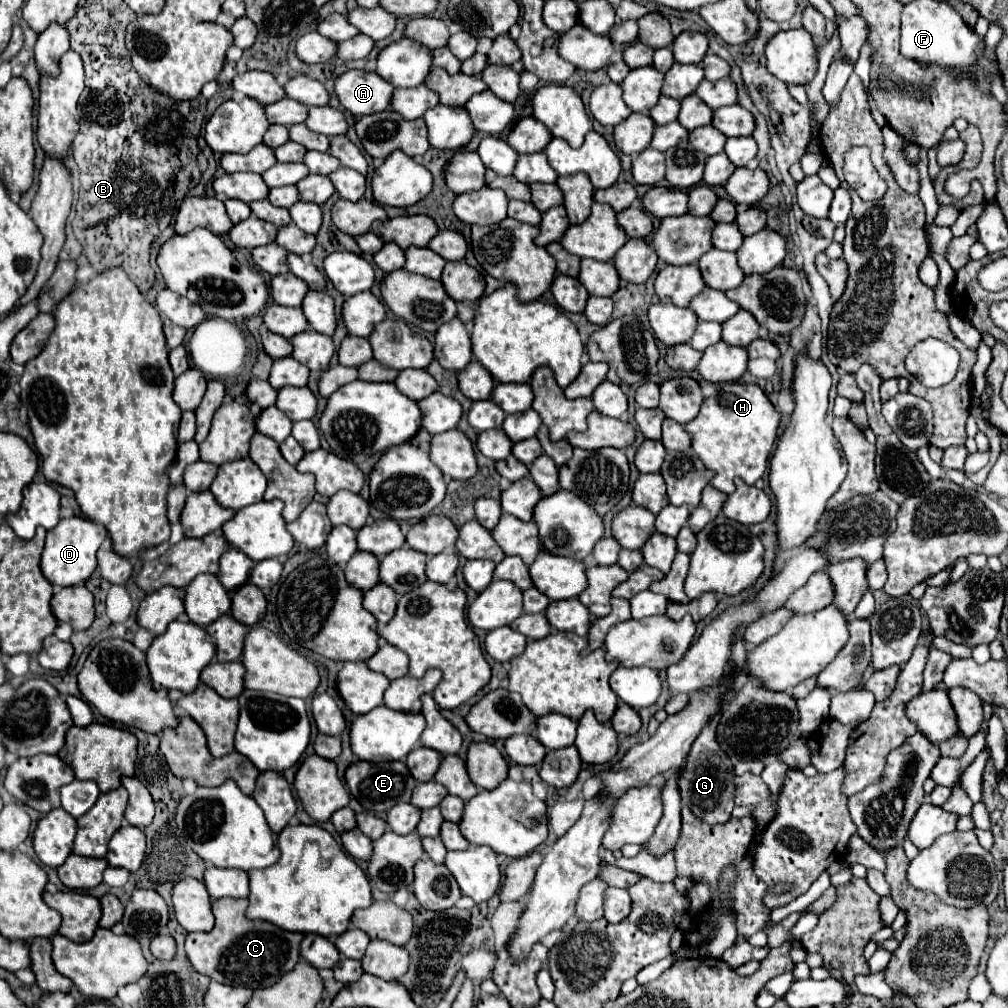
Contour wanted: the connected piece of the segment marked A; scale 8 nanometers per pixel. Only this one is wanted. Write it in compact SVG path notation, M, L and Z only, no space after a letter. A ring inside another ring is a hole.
M346 71L342 73L334 83L336 95L340 103L354 115L374 115L380 111L386 111L392 101L394 87L370 71Z

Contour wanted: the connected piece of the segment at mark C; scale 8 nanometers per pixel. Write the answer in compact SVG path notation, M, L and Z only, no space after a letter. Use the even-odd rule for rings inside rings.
M214 899L212 913L216 925L210 933L188 933L186 955L192 967L212 981L226 985L246 985L250 989L274 985L282 973L292 971L300 959L302 933L284 931L268 921L252 921L246 913L248 899Z

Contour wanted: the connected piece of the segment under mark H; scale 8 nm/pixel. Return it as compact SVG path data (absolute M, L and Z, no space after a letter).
M724 383L716 397L704 401L698 417L686 423L686 431L692 435L692 449L698 459L706 469L716 473L710 485L730 495L734 493L734 477L754 485L754 481L764 475L778 435L778 425L780 413L758 385Z

